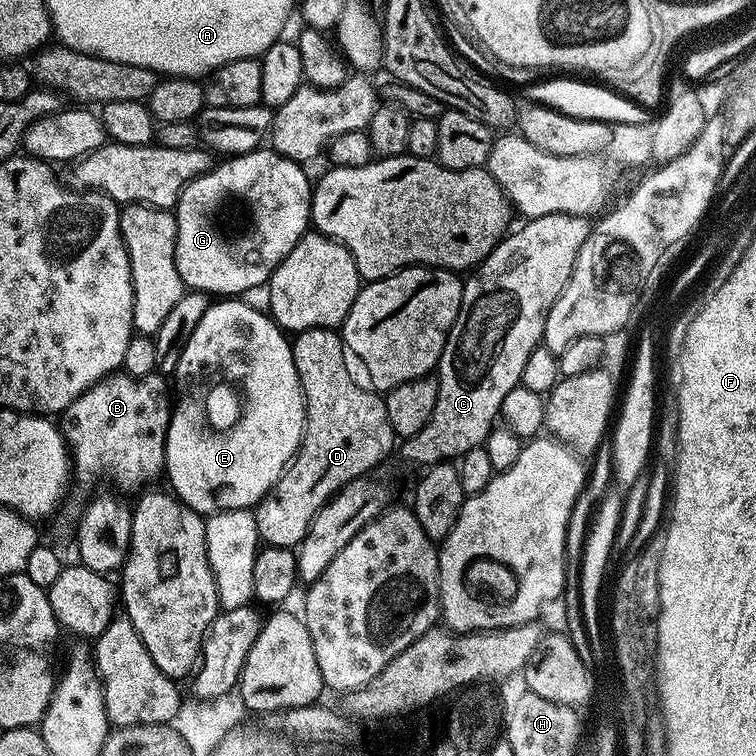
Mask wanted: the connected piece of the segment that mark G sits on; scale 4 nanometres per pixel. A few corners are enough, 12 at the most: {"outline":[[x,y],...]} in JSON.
{"outline":[[271,150],[180,191],[189,289],[267,285],[309,231],[312,189]]}

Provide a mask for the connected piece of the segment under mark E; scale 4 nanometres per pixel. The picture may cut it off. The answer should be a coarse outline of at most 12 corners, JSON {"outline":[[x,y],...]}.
{"outline":[[220,298],[178,358],[166,480],[251,509],[304,438],[289,337]]}

